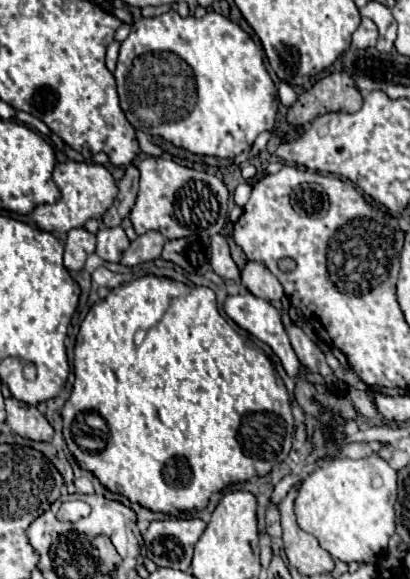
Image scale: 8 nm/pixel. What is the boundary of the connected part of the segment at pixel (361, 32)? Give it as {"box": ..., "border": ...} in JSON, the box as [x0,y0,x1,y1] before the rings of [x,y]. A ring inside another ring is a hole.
{"box":[351,18,379,50],"border":[[[363,18],[359,28],[353,32],[353,44],[351,46],[359,48],[359,50],[371,48],[371,46],[375,46],[377,38],[379,38],[379,32],[377,32],[375,22],[371,22],[369,18]]]}

